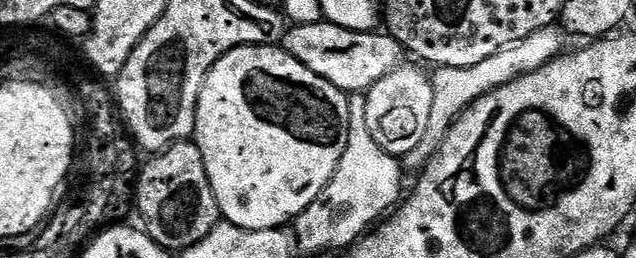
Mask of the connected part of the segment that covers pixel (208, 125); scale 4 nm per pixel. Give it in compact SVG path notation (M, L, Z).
M237 46L235 50L229 50L211 68L200 88L193 141L197 142L200 148L200 156L204 160L204 168L208 172L208 180L212 184L212 192L216 196L216 204L221 217L231 222L233 226L239 226L245 230L276 230L293 223L298 214L304 212L333 180L341 157L344 156L345 145L348 144L348 134L348 97L343 91L328 84L328 80L316 76L316 72L304 68L300 60L296 60L289 52L278 46Z

